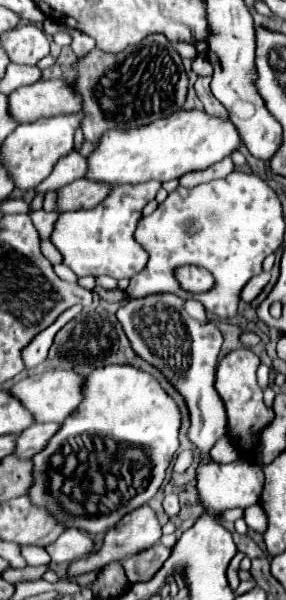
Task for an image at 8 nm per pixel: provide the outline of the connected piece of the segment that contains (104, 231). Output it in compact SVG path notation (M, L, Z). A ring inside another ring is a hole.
M156 181L128 187L112 187L108 197L96 207L68 211L60 215L54 223L50 241L64 257L62 263L68 265L78 277L110 275L114 279L130 279L132 275L142 271L148 261L148 253L134 241L132 233L138 219L142 217L144 205L156 197L160 187L162 183Z

